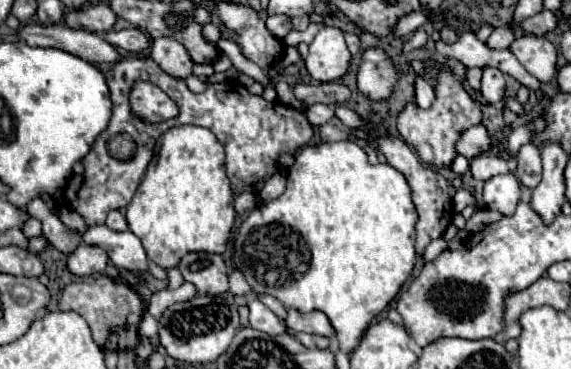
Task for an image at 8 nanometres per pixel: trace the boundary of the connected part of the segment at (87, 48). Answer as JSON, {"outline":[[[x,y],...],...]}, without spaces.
{"outline":[[[54,24],[54,26],[22,26],[18,30],[20,38],[30,46],[40,48],[58,48],[64,52],[70,52],[86,62],[120,62],[124,60],[118,50],[104,42],[100,36],[84,30],[70,30],[66,26]]]}

